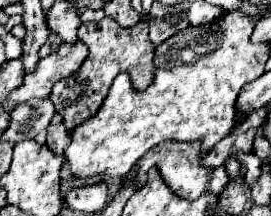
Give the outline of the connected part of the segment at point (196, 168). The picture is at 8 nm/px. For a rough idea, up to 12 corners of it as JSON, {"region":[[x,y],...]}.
{"region":[[187,144],[151,148],[125,180],[145,184],[157,166],[165,184],[181,198],[205,196],[211,168],[187,156]]}

